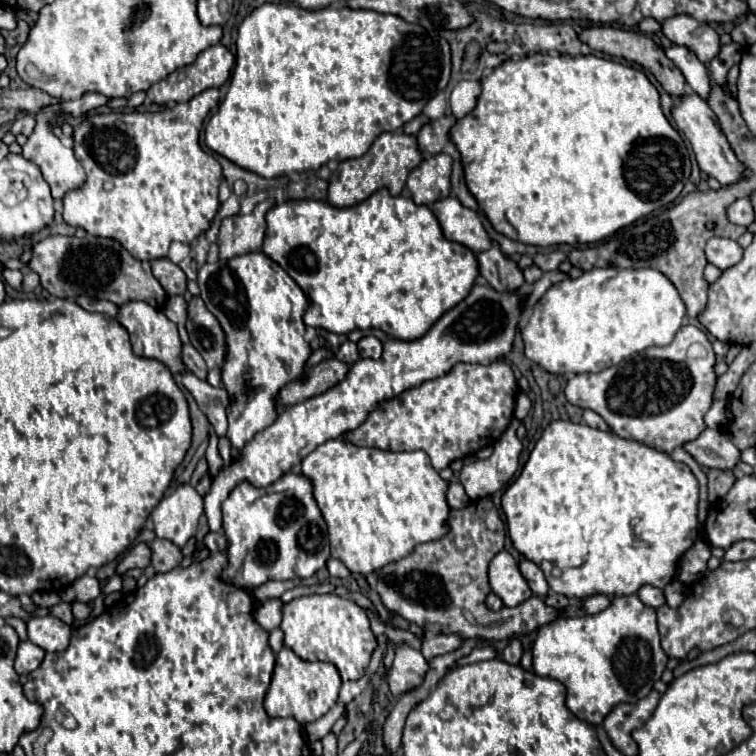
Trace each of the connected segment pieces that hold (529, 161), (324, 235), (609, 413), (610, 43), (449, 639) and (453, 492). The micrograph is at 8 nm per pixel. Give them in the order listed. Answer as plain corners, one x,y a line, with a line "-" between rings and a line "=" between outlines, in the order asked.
533,54
519,60
507,60
499,64
487,78
481,78
481,96
471,114
455,122
449,132
449,138
461,154
461,164
465,172
465,182
471,194
479,200
479,206
487,214
493,228
505,234
511,240
533,244
533,246
555,246
555,244
589,244
599,242
623,226
633,224
637,218
647,216
655,208
667,206
683,190
691,174
689,152
679,136
679,132
667,122
661,112
659,92
647,80
641,70
623,66
619,62
603,60
597,56
551,56
551,54
=
387,188
377,190
357,206
341,210
319,200
279,204
267,212
267,232
261,250
305,292
309,308
303,322
335,334
379,328
397,340
417,340
469,294
479,274
475,252
447,240
429,206
417,206
411,198
391,196
=
687,324
679,328
669,346
647,348
601,372
573,376
564,394
569,404
597,412
619,438
637,440
669,454
677,446
695,440
707,428
703,416
711,408
715,384
711,342
701,328
=
589,26
579,32
579,40
583,40
591,50
599,50
599,52
605,52
605,54
611,54
617,58
625,58
629,62
635,62
635,64
647,68
671,96
681,96
681,92
685,92
685,78
681,76
679,68
665,56
661,46
657,46
651,38
647,38
639,32
619,30
619,28
611,28
611,26
=
459,634
427,636
427,638
423,640
421,652
423,652
423,656
425,656
427,660
431,660
431,658
435,658
435,656
439,656
439,654
447,654
447,652
457,650
457,648
461,646
461,642
463,642
463,638
461,638
=
449,484
449,490
447,490
447,502
453,510
461,510
465,506
471,504
471,498
465,494
463,486
461,484

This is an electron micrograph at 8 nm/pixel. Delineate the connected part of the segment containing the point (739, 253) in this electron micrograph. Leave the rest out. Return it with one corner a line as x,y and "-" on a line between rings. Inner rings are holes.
711,238
705,246
707,260
721,270
735,266
743,258
743,248
729,238

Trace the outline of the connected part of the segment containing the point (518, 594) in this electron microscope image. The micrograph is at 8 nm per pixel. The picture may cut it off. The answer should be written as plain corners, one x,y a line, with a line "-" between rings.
501,550
489,562
489,584
505,606
519,606
533,596
527,580
519,572
517,562
507,550

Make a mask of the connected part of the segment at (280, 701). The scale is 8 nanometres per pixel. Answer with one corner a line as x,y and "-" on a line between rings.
291,648
277,654
277,664
269,692
265,696
265,710
271,718
295,718
299,724
309,724
327,714
337,702
341,676
329,662
305,662

